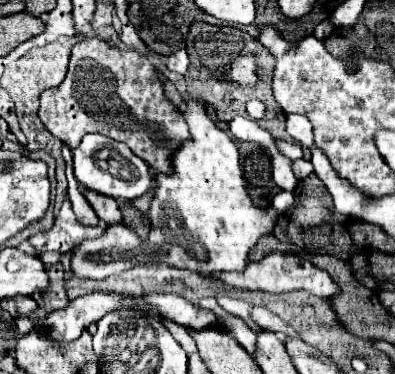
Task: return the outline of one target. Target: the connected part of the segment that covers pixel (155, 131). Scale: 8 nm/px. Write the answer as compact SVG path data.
M86 38L84 42L78 42L74 46L64 82L40 94L38 116L44 128L50 134L54 134L58 140L62 140L70 150L74 150L80 144L82 136L88 132L104 134L116 142L124 142L136 156L146 160L146 164L158 174L172 174L174 150L184 140L190 140L190 132L188 132L188 124L182 112L166 98L158 72L160 72L158 66L154 66L138 50L132 50L132 52L120 50L120 48L112 48L108 42L100 38Z

